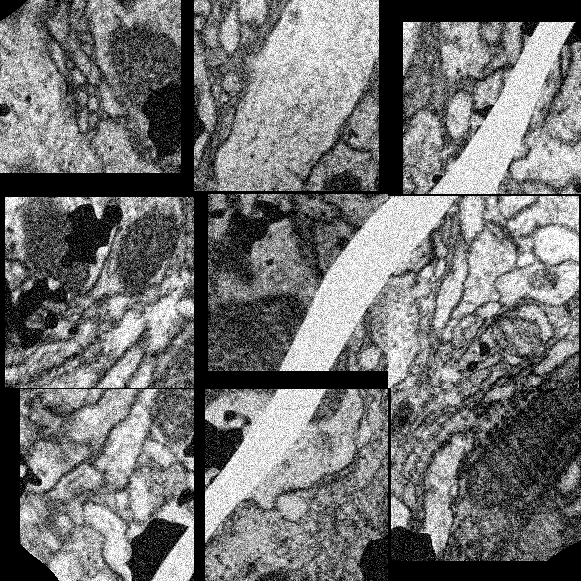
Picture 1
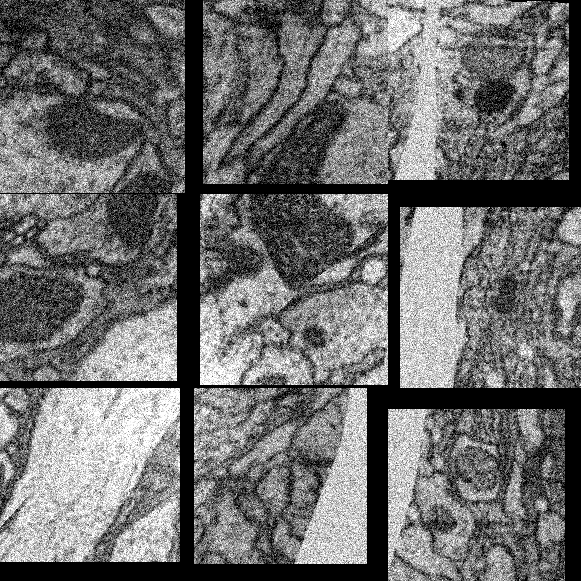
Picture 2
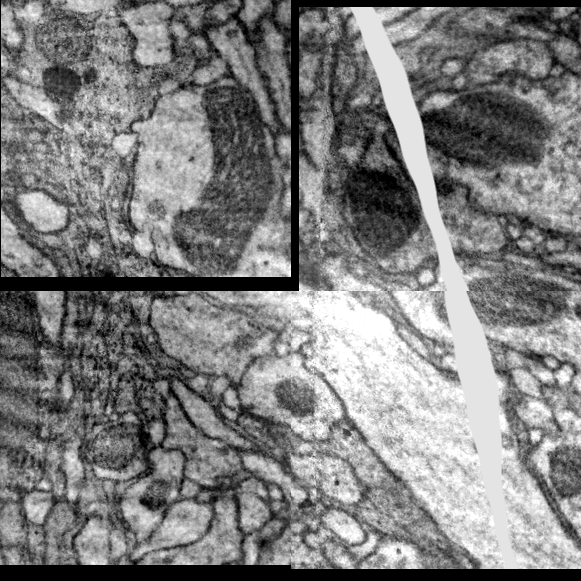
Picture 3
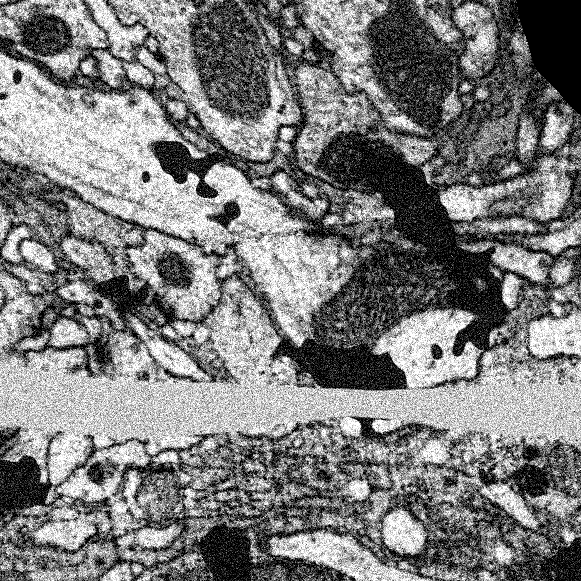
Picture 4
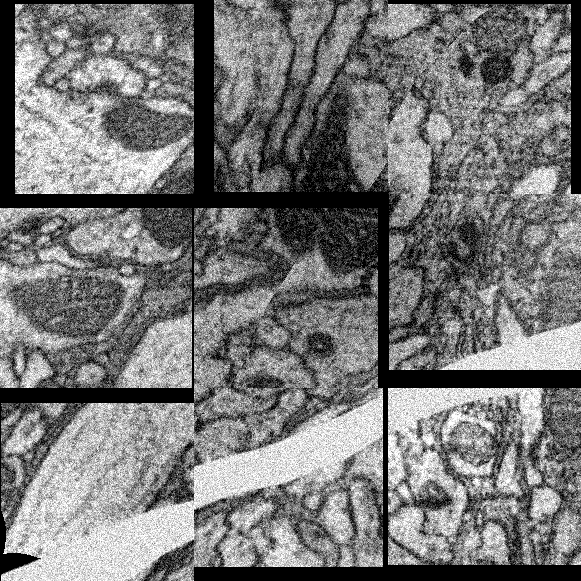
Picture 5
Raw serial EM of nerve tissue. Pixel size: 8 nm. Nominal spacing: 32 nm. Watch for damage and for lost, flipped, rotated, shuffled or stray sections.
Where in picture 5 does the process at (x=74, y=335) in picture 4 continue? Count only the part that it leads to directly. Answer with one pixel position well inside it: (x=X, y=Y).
(x=336, y=520)

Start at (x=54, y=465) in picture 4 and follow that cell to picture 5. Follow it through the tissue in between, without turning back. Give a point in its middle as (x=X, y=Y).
(x=406, y=527)

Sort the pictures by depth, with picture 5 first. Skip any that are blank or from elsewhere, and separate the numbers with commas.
5, 2, 1, 3, 4

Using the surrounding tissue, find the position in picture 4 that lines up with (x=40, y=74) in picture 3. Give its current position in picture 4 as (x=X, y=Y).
(x=540, y=498)

